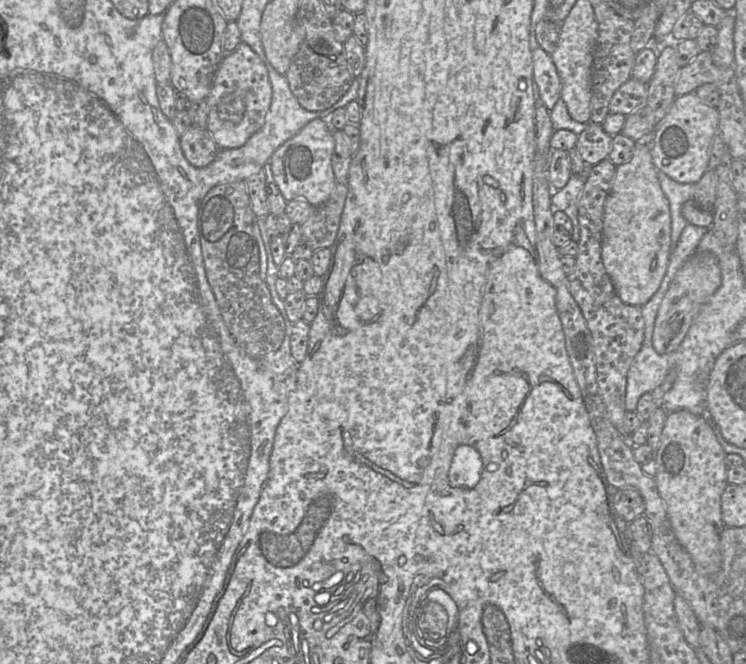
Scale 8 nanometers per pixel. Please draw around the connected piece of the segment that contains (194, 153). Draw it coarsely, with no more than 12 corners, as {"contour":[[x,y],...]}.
{"contour":[[189,127],[180,136],[185,158],[208,166],[220,150],[207,128]]}

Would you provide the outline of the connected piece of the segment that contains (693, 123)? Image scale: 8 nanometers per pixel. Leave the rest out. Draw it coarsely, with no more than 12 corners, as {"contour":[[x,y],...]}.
{"contour":[[677,96],[654,130],[657,170],[696,184],[708,170],[719,112]]}

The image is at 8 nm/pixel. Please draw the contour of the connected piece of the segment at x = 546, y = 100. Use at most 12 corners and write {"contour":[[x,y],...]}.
{"contour":[[533,50],[538,96],[550,111],[561,98],[551,55]]}

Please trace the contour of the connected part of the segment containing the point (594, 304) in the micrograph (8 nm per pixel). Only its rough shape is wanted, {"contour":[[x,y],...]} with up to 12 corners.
{"contour":[[617,166],[587,167],[569,290],[593,337],[599,394],[625,435],[640,306],[619,298],[601,256]]}

